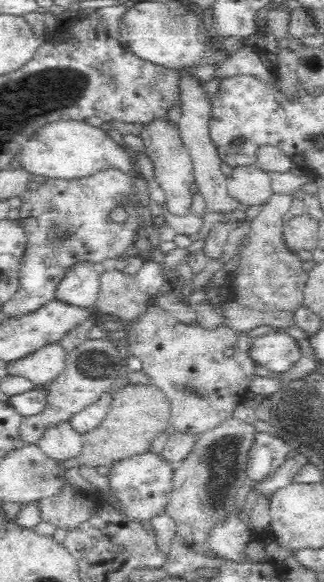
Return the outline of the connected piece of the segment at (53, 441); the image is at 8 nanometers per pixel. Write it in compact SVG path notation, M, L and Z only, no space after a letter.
M64 420L48 424L36 443L50 458L68 461L80 454L82 437Z

